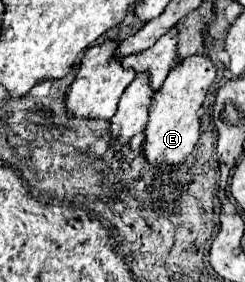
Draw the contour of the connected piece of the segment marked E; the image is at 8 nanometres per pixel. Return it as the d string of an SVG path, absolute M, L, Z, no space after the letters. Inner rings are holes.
M191 56L179 62L169 76L165 78L161 90L153 96L149 104L149 118L145 124L145 140L143 140L143 156L151 166L159 166L163 162L179 166L187 160L199 140L199 116L197 110L203 106L205 94L215 78L217 70L207 56Z

